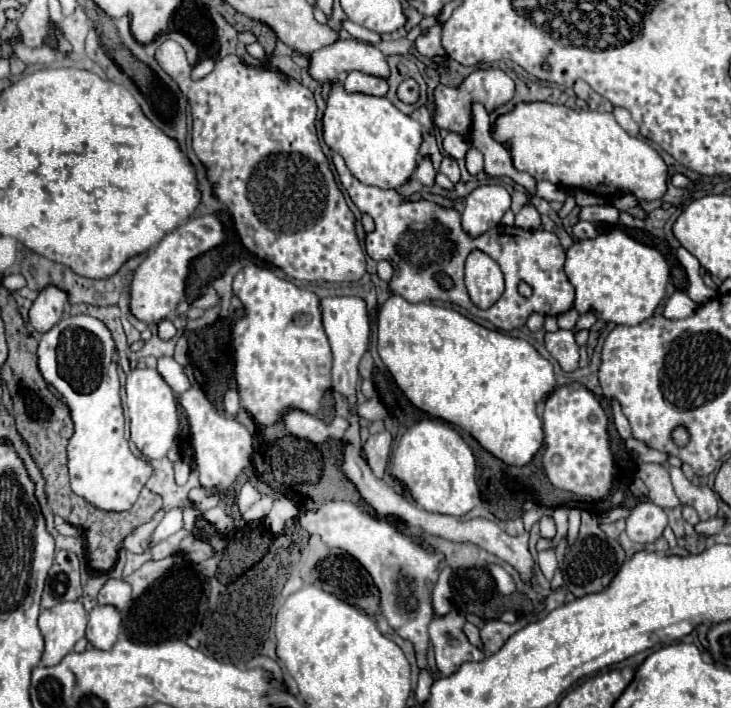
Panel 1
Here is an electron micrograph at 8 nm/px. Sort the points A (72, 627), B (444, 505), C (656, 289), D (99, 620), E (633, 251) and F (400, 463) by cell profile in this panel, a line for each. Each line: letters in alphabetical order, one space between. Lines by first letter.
A
B F
C E
D

